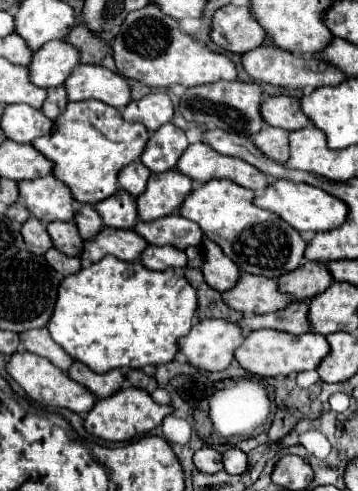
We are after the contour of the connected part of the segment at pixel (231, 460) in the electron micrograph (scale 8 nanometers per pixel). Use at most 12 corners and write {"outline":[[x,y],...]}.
{"outline":[[239,447],[223,453],[229,475],[241,475],[247,469],[247,455]]}

